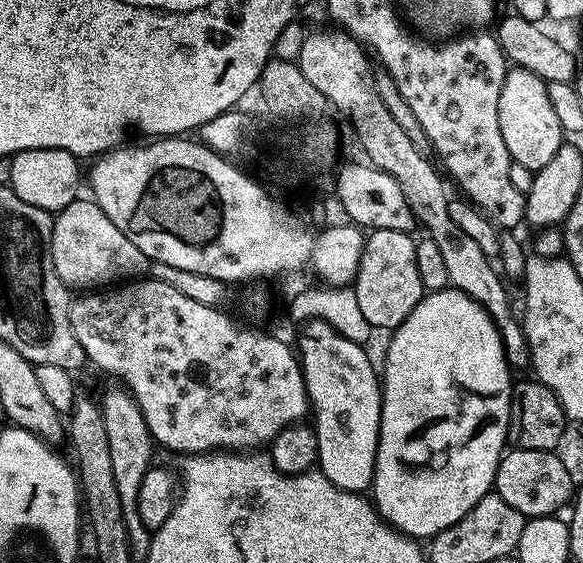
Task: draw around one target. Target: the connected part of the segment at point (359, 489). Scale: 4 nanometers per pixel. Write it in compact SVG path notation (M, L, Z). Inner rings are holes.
M321 320L302 323L297 345L297 357L303 368L303 377L307 380L307 396L313 407L315 422L313 429L317 436L319 449L318 470L337 488L350 494L362 495L372 489L375 481L375 461L379 447L379 429L383 411L383 388L377 366L371 363L360 343L341 336L329 324Z

